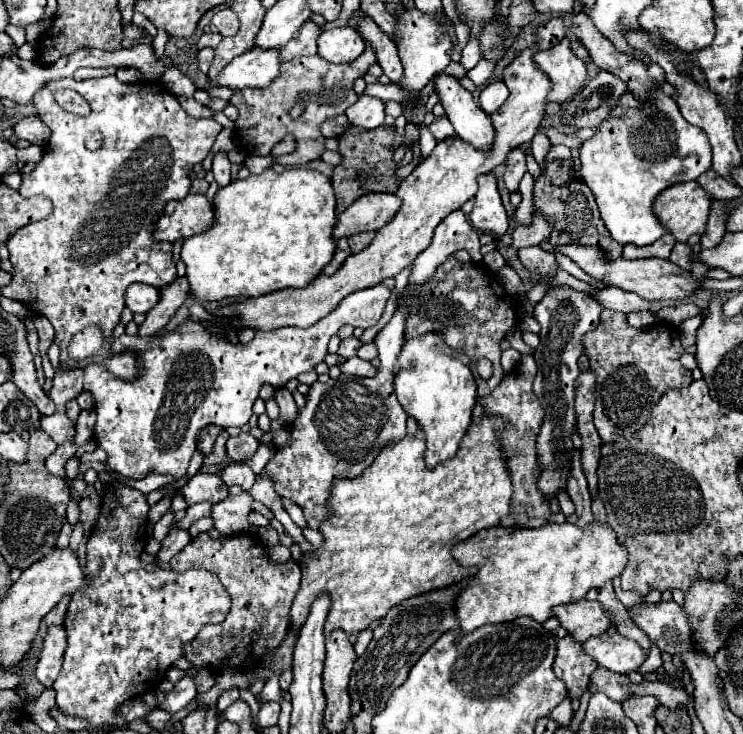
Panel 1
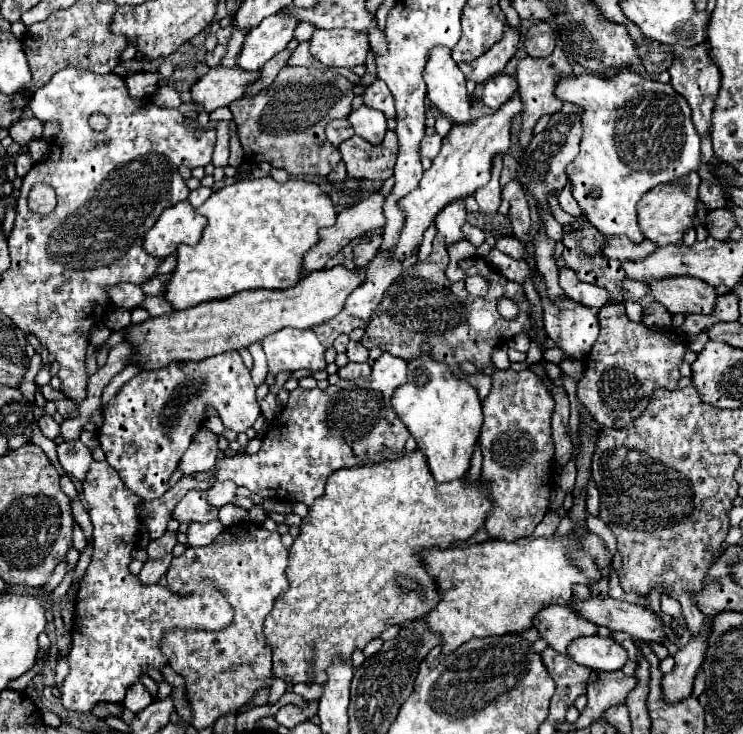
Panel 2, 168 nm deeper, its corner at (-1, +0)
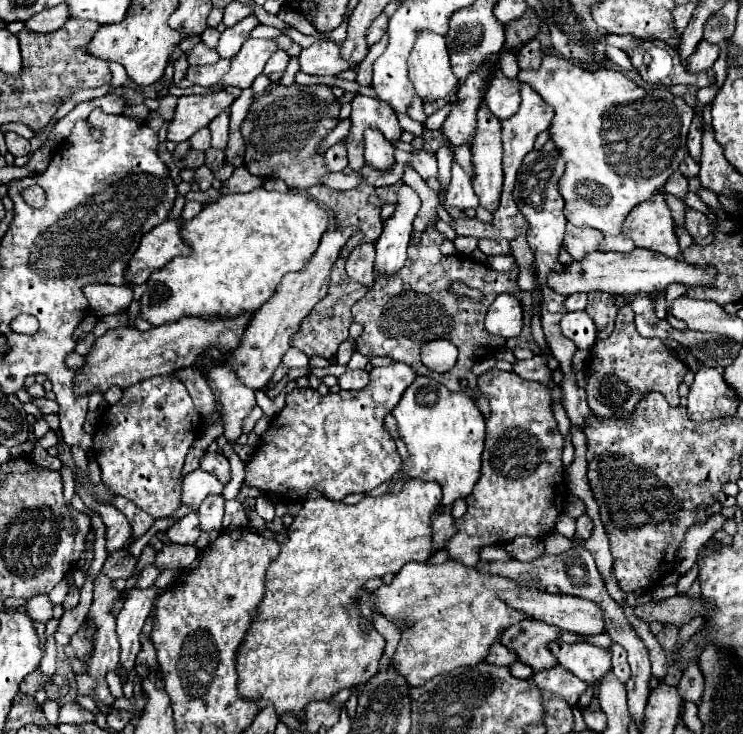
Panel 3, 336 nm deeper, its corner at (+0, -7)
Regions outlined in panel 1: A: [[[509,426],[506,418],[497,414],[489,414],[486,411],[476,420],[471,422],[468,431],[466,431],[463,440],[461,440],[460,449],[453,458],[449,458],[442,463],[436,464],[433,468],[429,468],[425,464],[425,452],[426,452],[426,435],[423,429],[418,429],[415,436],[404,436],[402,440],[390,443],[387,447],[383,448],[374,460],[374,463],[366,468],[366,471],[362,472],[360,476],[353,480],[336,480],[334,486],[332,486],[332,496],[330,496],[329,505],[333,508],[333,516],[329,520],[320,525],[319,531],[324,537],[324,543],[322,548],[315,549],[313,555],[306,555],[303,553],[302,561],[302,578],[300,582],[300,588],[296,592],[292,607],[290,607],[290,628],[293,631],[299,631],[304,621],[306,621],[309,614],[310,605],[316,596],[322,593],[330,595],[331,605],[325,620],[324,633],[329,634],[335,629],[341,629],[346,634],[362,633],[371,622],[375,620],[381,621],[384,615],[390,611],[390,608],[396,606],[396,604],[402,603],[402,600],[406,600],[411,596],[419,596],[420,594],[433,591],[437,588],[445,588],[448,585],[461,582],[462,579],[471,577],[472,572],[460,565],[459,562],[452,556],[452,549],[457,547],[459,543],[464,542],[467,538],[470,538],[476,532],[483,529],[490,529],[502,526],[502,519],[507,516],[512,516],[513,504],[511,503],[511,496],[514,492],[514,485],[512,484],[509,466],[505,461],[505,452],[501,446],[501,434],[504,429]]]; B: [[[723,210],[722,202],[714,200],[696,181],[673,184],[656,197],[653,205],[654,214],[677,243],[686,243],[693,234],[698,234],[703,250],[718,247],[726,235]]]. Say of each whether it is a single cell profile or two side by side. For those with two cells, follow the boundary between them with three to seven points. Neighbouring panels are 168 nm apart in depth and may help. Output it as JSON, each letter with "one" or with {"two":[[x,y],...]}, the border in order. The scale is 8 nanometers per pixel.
{"A":"one","B":{"two":[[714,200],[707,219],[701,237]]}}

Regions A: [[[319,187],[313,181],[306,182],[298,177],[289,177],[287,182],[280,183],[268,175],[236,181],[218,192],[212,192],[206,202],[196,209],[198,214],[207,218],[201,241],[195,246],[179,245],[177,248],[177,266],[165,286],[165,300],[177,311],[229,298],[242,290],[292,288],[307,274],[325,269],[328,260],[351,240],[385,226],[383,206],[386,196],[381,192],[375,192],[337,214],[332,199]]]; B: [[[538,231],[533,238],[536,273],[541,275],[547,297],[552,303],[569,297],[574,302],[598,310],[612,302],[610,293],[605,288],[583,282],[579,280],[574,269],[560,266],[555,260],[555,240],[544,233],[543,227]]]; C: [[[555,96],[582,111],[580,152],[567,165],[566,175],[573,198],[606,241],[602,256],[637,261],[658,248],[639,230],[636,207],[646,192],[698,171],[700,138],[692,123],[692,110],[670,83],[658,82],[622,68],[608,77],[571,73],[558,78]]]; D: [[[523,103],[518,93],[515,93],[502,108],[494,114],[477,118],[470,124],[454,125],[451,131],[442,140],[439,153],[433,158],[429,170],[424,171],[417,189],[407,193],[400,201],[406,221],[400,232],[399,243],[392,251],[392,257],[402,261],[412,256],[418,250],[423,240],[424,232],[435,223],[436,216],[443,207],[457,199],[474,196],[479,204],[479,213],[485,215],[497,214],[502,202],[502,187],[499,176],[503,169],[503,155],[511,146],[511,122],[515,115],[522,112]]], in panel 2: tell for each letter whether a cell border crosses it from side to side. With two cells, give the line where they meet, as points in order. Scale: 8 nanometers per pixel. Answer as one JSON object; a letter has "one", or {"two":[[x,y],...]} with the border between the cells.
{"A":{"two":[[337,214],[331,225],[324,226],[317,232],[318,241],[303,255],[301,277]]},"B":{"two":[[560,266],[557,281],[566,296]]},"C":{"two":[[605,236],[625,235],[635,243],[646,239]]},"D":{"two":[[502,155],[497,154],[493,158],[490,165],[490,178],[474,192],[474,195]]}}

